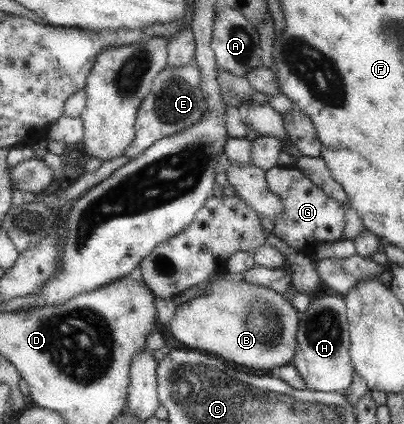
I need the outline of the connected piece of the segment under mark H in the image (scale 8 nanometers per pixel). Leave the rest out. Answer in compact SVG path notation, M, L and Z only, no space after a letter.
M329 292L320 298L314 297L305 312L299 312L298 349L291 364L306 379L309 389L322 392L340 392L350 387L354 377L354 362L350 356L349 317L346 313L346 300L342 295Z

